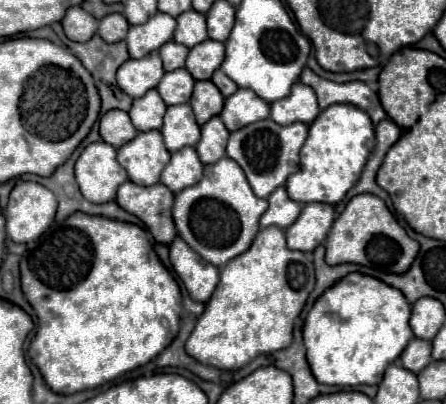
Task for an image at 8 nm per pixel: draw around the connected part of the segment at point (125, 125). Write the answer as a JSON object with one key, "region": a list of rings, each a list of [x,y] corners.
{"region":[[[109,110],[109,114],[101,116],[99,132],[101,132],[101,140],[115,148],[121,148],[125,142],[137,136],[137,130],[129,122],[129,114],[123,110]]]}

